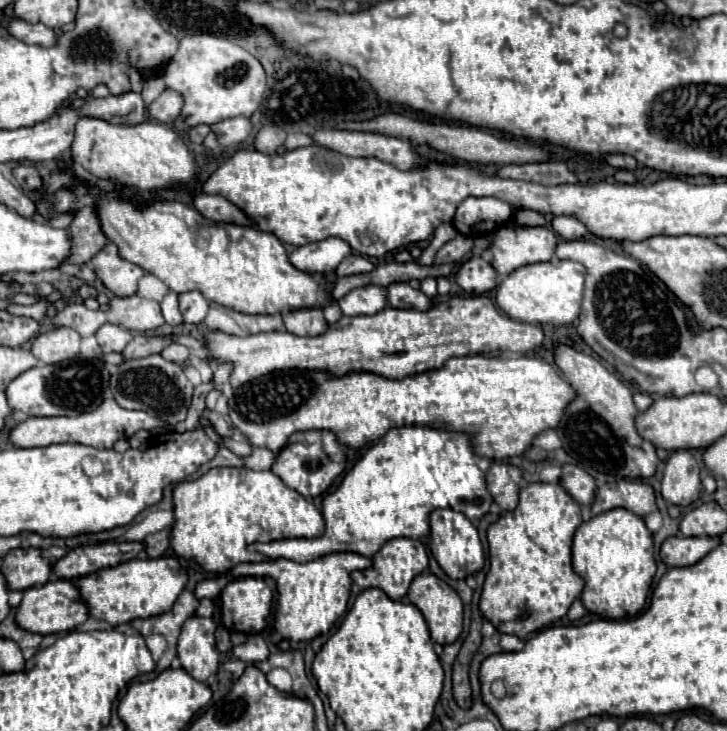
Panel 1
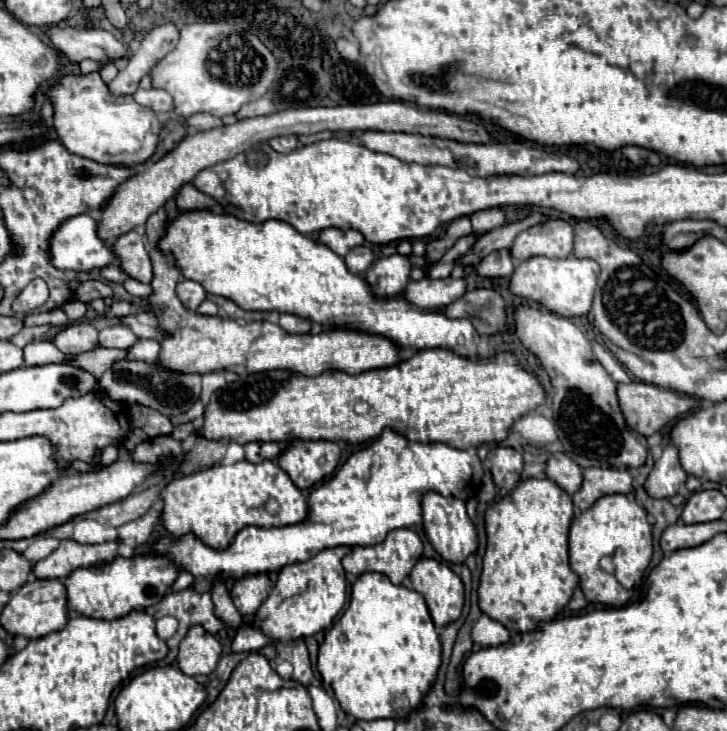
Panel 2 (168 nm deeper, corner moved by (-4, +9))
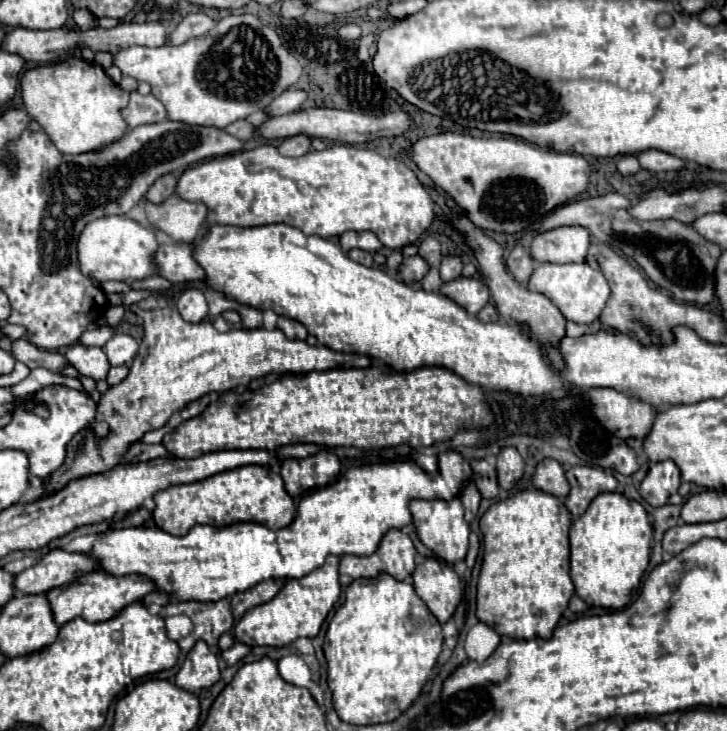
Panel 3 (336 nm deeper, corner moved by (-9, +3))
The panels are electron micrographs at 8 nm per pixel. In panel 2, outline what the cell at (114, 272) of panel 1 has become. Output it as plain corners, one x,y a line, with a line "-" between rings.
132,230
132,232
118,236
112,246
114,246
114,254
118,254
120,268
128,274
128,278
150,284
152,264
150,264
150,256
144,248
144,238

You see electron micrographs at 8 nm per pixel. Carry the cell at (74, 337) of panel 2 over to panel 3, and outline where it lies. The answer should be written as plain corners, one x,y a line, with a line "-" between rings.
71,344
71,348
65,350
65,358
83,376
89,376
93,380
105,380
109,368
111,368
111,364
101,348
87,348
81,344

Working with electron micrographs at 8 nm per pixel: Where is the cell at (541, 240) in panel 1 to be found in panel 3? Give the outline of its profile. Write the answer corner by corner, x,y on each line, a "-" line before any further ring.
561,226
541,232
531,242
531,256
535,262
585,262
591,246
591,234
583,226

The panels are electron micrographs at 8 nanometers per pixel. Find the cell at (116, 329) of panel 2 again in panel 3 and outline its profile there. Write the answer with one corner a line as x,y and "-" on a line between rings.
115,334
105,346
103,352
107,354
111,366
123,366
123,364
131,364
135,354
137,354
137,342
135,338
127,336
127,334

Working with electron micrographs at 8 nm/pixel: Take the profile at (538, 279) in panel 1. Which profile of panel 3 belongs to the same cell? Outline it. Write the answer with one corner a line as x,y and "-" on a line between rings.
587,262
583,264
539,264
529,280
529,288
545,294
567,320
577,324
591,324
599,318
605,302
611,294
605,276
599,270
593,270

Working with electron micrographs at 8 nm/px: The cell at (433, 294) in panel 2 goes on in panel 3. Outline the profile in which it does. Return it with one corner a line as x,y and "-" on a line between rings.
459,278
459,280
447,282
443,284
441,292
451,296
471,316
475,316
489,302
489,290
487,290
487,300
485,300
485,284
479,278

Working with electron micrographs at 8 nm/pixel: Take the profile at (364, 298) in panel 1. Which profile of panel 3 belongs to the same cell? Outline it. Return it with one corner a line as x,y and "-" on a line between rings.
417,254
417,256
411,256
411,258
405,258
403,264
401,264
401,270
399,270
399,276
411,284
411,282
419,282
419,272
421,272
421,278
429,272
429,264

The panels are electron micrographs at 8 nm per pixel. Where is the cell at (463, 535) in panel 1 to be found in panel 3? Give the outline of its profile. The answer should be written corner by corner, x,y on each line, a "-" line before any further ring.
417,498
417,500
411,500
409,510
413,514
413,526
417,530
417,536
427,548
431,548
447,564
465,560
467,546
469,546
469,526
463,518
463,504
459,498
453,498
449,502
439,498
433,498
433,500

